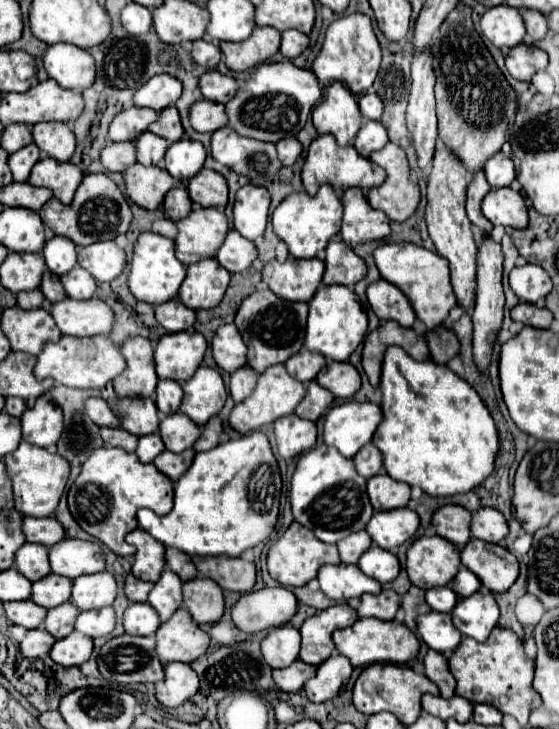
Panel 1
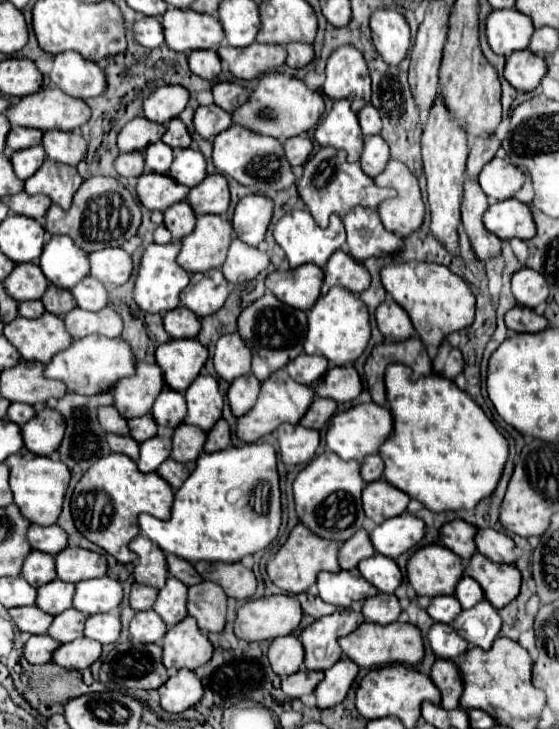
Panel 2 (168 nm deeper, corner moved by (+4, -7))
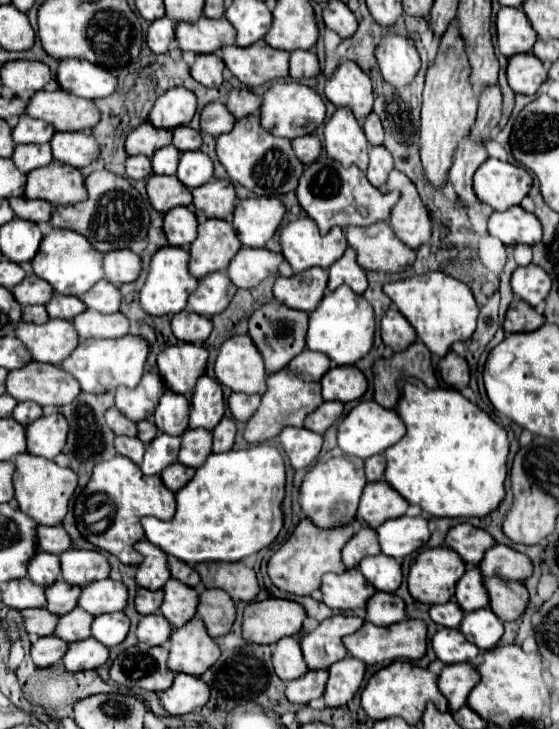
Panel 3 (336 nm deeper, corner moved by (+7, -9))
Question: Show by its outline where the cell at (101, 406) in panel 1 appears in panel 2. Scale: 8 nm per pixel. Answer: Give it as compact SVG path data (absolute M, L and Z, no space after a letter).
M101 407L101 409L99 409L99 423L103 425L103 429L105 429L107 433L129 435L127 419L123 419L115 407Z

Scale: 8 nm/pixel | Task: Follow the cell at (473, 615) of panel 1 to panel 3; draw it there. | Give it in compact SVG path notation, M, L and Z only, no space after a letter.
M490 607L464 613L464 619L458 629L460 633L464 633L464 637L468 637L468 641L472 641L482 651L492 649L504 633L502 621L492 613Z

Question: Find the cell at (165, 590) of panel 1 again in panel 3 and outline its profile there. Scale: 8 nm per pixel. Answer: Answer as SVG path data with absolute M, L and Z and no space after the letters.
M170 579L164 585L164 603L160 611L170 621L172 627L182 627L186 621L190 621L196 615L196 603L198 603L196 589L176 579Z

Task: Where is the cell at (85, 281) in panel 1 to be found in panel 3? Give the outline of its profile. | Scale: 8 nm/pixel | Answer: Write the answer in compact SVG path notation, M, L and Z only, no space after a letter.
M98 281L88 293L80 297L88 309L96 309L100 313L116 313L120 307L120 291L116 285L108 281Z

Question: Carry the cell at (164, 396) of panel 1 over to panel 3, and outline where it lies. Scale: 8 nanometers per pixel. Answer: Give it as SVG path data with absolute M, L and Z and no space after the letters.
M166 389L154 413L154 423L158 431L168 435L182 435L188 429L188 407L190 401L186 395L178 395Z

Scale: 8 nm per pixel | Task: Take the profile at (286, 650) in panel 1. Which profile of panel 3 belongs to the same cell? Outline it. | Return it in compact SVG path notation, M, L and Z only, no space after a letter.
M284 637L278 643L274 643L272 665L274 665L276 675L282 681L298 679L308 671L306 663L304 663L304 657L302 657L302 651L300 651L300 645L294 637Z

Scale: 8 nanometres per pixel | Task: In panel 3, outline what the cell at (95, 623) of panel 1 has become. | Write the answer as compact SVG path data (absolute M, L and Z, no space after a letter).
M122 611L98 615L92 621L92 637L98 639L100 643L104 643L106 647L114 647L114 645L122 643L128 629L130 629L130 621Z

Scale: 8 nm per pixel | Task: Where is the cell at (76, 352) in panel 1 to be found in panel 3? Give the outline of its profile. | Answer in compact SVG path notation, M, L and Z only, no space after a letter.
M124 335L120 339L82 339L78 347L66 357L60 367L74 375L84 393L106 393L118 385L136 387L142 377L142 369L148 357L148 343L142 337Z

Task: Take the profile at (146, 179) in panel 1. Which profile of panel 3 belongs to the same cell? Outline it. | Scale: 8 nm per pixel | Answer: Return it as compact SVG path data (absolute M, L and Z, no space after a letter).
M152 175L146 181L146 191L148 191L150 205L160 213L166 213L178 205L190 205L192 203L190 191L176 177Z

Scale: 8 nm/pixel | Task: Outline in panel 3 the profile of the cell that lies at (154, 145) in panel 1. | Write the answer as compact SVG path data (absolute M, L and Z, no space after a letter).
M166 145L166 147L158 149L154 153L154 157L150 159L152 171L156 175L174 175L176 167L178 167L178 161L180 161L180 151L174 149L172 145Z

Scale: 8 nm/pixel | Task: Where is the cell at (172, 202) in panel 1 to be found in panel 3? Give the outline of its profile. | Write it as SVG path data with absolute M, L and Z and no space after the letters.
M174 207L164 215L164 233L170 245L186 247L196 239L196 215L190 207Z

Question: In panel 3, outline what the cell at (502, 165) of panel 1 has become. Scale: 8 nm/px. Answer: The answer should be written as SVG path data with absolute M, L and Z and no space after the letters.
M490 157L474 175L474 191L478 199L494 211L506 211L512 205L520 205L530 187L532 177L522 165L504 163Z

